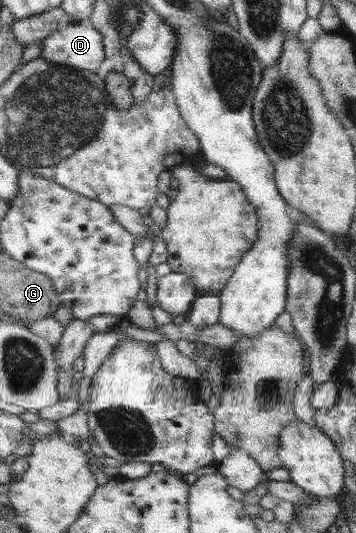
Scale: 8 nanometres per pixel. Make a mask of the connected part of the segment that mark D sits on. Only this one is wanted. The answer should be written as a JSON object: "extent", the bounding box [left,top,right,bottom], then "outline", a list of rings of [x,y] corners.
{"extent":[41,23,104,73],"outline":[[[70,23],[43,39],[41,58],[96,73],[104,61],[104,37],[87,23]]]}

